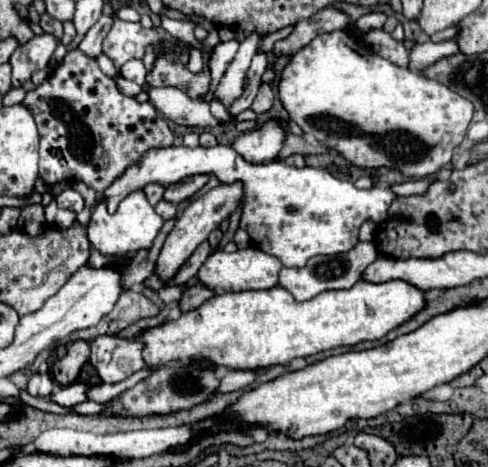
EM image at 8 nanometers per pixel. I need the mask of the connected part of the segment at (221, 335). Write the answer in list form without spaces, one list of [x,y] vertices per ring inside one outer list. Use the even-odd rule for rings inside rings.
[[[360,280],[348,290],[326,290],[306,302],[294,300],[282,286],[260,292],[224,292],[206,300],[200,308],[182,314],[178,320],[144,330],[144,360],[148,368],[178,360],[196,360],[196,356],[204,356],[204,360],[232,370],[286,364],[322,350],[380,340],[422,312],[424,306],[424,290],[406,280],[380,284]]]

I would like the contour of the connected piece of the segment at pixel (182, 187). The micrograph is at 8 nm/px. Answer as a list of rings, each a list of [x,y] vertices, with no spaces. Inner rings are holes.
[[[202,174],[202,176],[188,176],[172,186],[166,186],[166,192],[164,192],[164,200],[172,202],[172,204],[178,204],[182,200],[188,200],[190,196],[194,196],[204,184],[208,182],[208,176]]]

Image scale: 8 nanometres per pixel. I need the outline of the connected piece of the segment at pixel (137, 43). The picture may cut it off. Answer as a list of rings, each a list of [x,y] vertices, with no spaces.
[[[114,16],[114,26],[104,38],[104,54],[114,62],[116,68],[120,68],[132,58],[142,58],[148,44],[156,46],[166,38],[170,38],[170,34],[162,28],[144,28],[142,24],[124,22]]]

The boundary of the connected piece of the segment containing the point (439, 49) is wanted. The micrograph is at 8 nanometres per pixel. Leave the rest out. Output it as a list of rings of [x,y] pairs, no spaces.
[[[458,36],[450,38],[450,40],[442,40],[442,42],[432,42],[432,40],[426,40],[426,42],[416,42],[410,52],[408,52],[408,58],[410,58],[410,68],[412,70],[426,70],[428,66],[436,64],[438,60],[442,58],[448,58],[452,54],[458,54],[460,48],[458,48]]]

